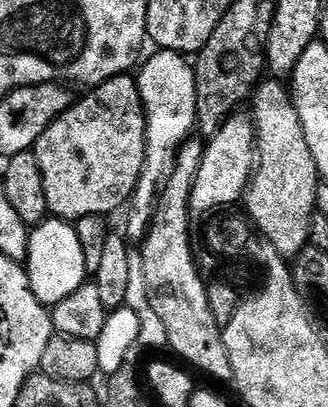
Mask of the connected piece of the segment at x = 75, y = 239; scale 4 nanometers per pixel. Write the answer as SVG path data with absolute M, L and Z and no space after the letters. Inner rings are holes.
M48 219L30 230L31 242L27 248L25 268L31 281L31 290L42 305L54 307L61 299L73 295L77 287L88 280L85 251L74 224L62 219Z

